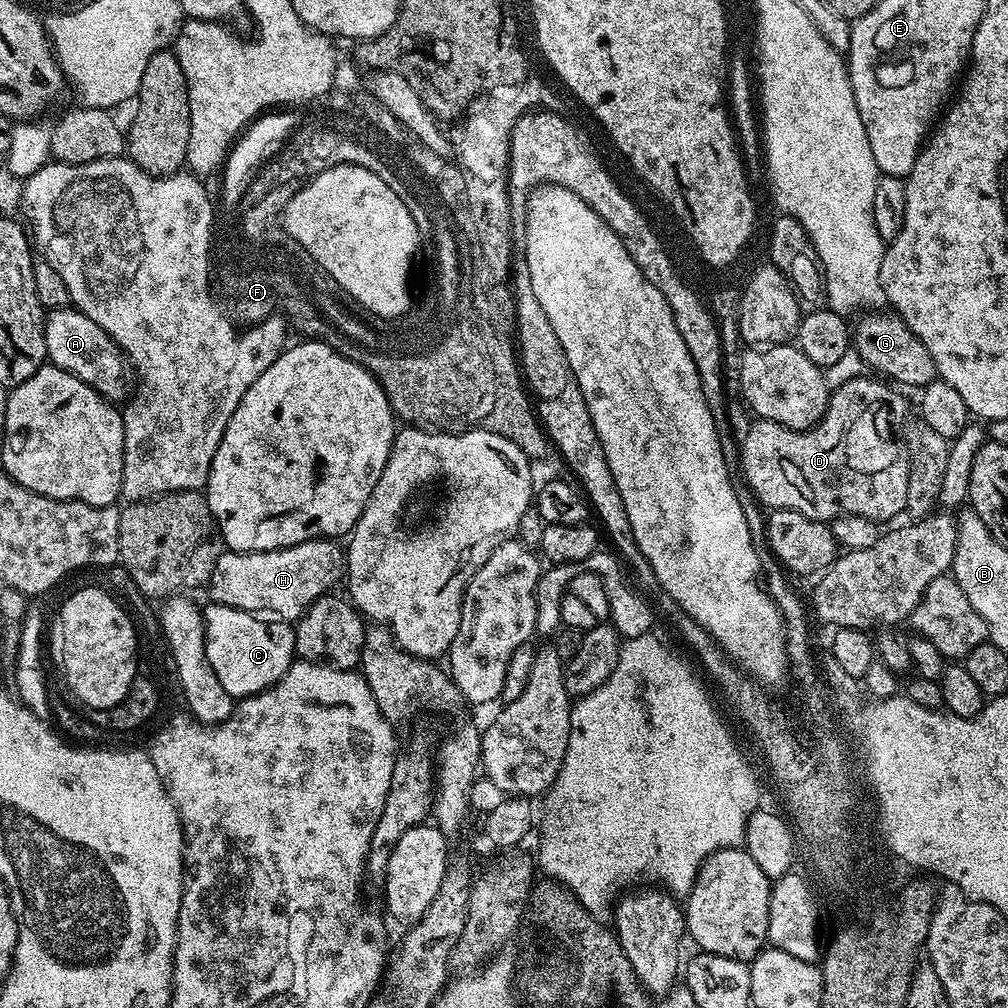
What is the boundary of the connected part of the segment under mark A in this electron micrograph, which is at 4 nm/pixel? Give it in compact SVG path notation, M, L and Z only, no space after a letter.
M69 306L51 309L44 317L44 337L46 357L51 364L74 374L106 400L120 402L129 395L128 380L124 377L124 368L126 372L124 353L108 337L106 330L102 330L102 326L86 318L86 314L82 314L79 308Z

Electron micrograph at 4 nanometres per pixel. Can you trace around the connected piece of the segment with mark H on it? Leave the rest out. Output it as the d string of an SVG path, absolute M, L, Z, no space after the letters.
M335 539L307 540L293 548L273 552L233 552L225 550L214 566L206 592L217 604L225 604L253 614L278 614L285 622L295 622L320 596L327 596L346 572L346 552Z

